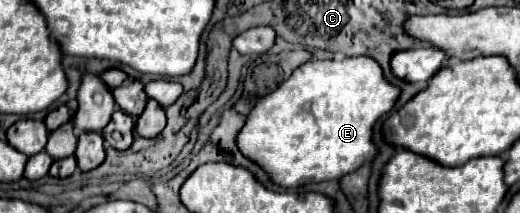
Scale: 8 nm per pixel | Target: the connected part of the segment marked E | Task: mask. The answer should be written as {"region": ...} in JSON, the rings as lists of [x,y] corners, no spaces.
{"region":[[[353,57],[353,59],[341,59],[341,61],[335,61],[335,59],[323,59],[323,61],[307,61],[303,65],[299,65],[291,77],[287,81],[283,81],[275,91],[263,95],[263,97],[257,97],[255,105],[251,107],[251,111],[247,113],[247,119],[245,119],[245,125],[241,127],[241,131],[237,133],[235,137],[235,143],[237,143],[237,149],[243,153],[243,157],[251,159],[253,163],[257,163],[267,175],[269,179],[275,183],[275,185],[281,185],[281,187],[301,187],[301,185],[309,185],[311,181],[313,183],[319,183],[319,181],[329,181],[329,179],[341,179],[343,175],[347,173],[353,173],[355,169],[359,169],[359,165],[363,165],[367,159],[373,159],[377,155],[377,149],[371,141],[371,129],[375,125],[375,121],[379,121],[385,113],[391,111],[395,99],[399,97],[399,89],[391,83],[387,83],[387,79],[383,77],[383,71],[379,67],[379,63],[375,63],[373,59],[369,57]]]}

